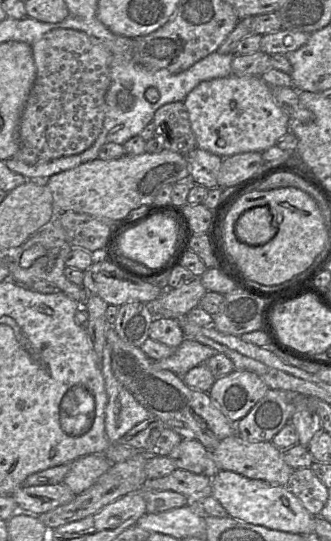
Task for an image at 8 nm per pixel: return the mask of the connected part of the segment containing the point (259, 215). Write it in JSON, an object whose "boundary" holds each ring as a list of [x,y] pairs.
{"boundary":[[[255,206],[243,212],[235,224],[239,241],[251,245],[264,245],[276,234],[274,218],[267,207]]]}

